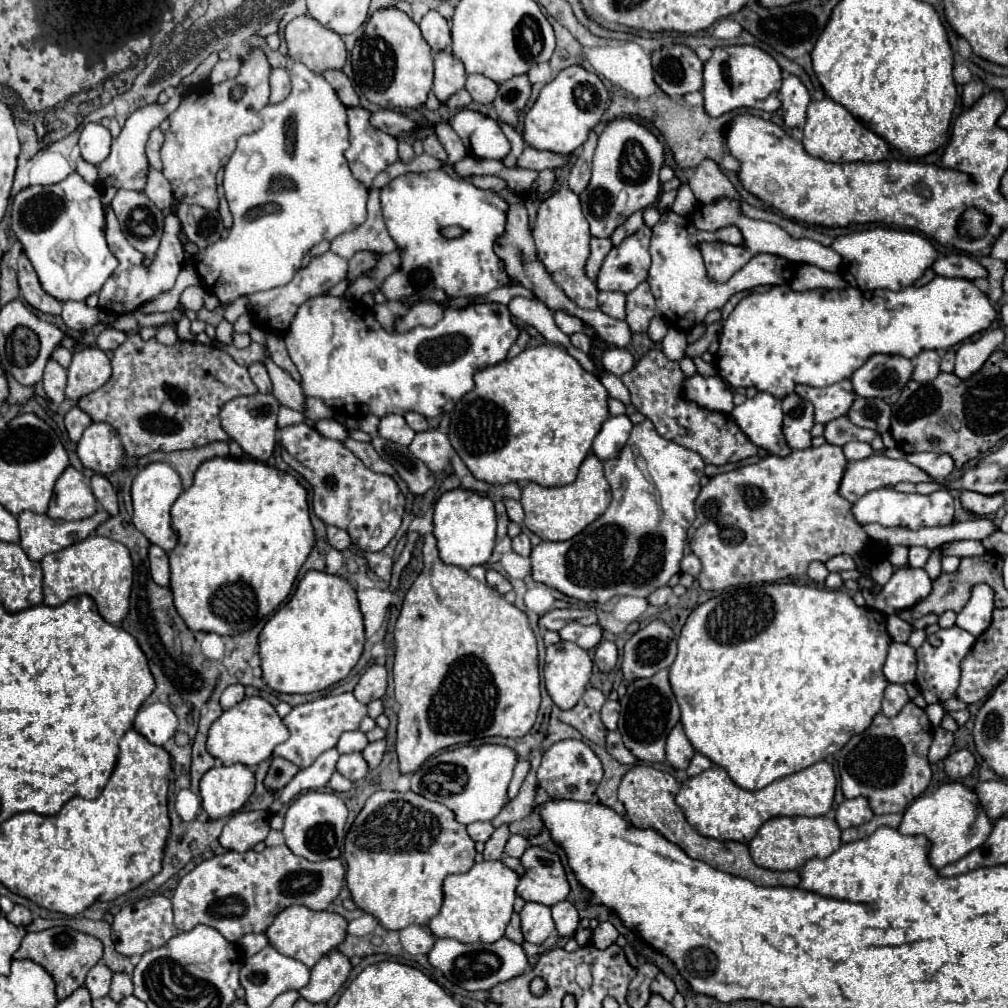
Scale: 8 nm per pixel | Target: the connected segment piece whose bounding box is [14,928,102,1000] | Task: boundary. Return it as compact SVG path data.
M50 928L50 930L44 930L44 932L26 934L20 948L16 950L14 958L16 960L30 958L32 962L40 964L54 978L58 1000L64 1000L76 988L80 988L84 984L88 970L102 958L102 942L94 936L84 934L84 932L66 930L66 928Z

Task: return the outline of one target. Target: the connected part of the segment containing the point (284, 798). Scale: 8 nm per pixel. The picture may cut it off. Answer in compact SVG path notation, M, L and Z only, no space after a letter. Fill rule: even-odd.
M332 748L332 750L326 750L318 756L318 760L310 766L310 768L304 768L300 770L292 780L290 784L286 784L278 794L276 794L276 800L280 804L288 804L294 796L302 794L304 790L316 790L316 788L324 788L332 774L336 772L336 762L338 762L338 750Z

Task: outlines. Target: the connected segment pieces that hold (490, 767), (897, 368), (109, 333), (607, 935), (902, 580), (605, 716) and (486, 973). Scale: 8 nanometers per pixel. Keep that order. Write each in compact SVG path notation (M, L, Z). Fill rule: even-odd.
M498 744L462 746L456 750L446 750L438 756L428 758L412 774L412 792L424 796L426 800L442 802L454 812L456 820L462 824L492 820L508 800L506 790L508 782L512 780L512 770L516 762L516 752Z
M872 356L854 372L852 386L862 398L890 398L900 392L912 376L912 362L902 356Z
M106 328L106 330L100 332L96 344L98 344L100 350L106 352L106 350L116 350L124 340L126 340L126 334L124 332L114 330L114 328Z
M602 922L596 930L594 930L594 946L598 950L604 950L608 946L612 946L618 938L618 930L610 924L610 922Z
M904 566L892 574L880 594L870 594L870 590L862 590L862 594L868 608L874 608L882 614L896 614L898 610L906 610L924 600L930 590L932 580L924 570Z
M608 700L604 706L602 706L602 722L608 730L616 730L616 722L618 722L618 710L620 710L620 704L618 702L612 702Z
M438 938L434 942L434 948L428 954L428 960L434 968L442 970L444 976L464 988L464 990L490 990L492 986L512 980L520 974L526 972L528 968L528 956L524 954L522 946L508 940L508 938L500 938L492 944L484 944L484 942L476 942L476 944L462 944L454 938Z

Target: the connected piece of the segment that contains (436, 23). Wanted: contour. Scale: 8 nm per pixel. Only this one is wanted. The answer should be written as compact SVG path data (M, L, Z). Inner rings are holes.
M428 12L420 22L420 30L432 52L450 50L450 26L448 20L442 18L438 12Z

